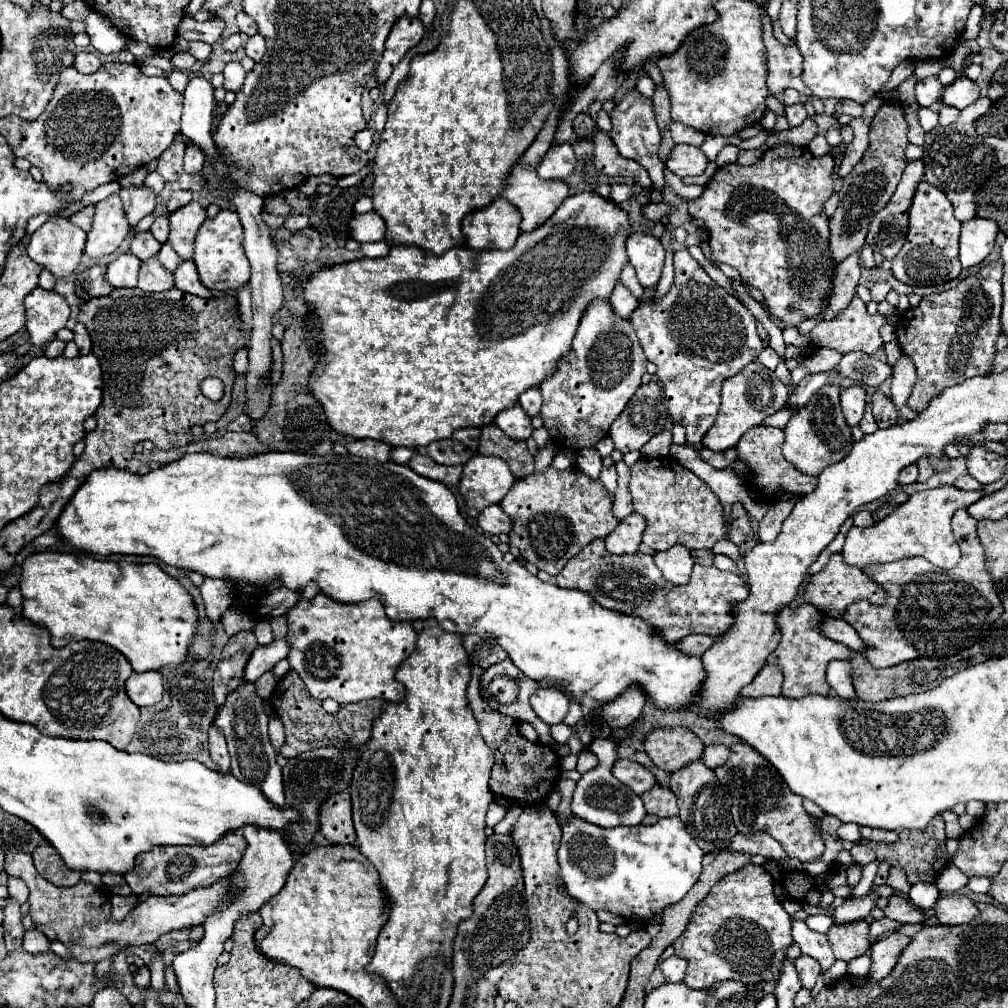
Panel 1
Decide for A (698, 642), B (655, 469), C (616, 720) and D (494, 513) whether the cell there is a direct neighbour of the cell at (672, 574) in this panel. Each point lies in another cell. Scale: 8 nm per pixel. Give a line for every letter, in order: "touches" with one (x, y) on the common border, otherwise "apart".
A: apart
B: touches (672, 546)
C: apart
D: apart

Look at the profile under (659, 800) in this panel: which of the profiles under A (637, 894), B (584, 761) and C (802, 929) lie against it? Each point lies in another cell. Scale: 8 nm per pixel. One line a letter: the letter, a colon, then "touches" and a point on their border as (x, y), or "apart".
A: touches (668, 816)
B: apart
C: apart

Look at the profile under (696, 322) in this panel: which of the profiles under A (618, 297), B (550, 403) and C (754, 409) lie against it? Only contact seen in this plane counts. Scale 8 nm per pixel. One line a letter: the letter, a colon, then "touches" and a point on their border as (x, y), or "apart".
A: touches (633, 311)
B: touches (639, 339)
C: touches (720, 399)

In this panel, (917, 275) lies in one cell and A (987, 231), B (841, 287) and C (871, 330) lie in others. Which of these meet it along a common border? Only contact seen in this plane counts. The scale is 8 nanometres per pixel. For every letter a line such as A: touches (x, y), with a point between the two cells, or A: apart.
A: touches (958, 246)
B: apart
C: apart

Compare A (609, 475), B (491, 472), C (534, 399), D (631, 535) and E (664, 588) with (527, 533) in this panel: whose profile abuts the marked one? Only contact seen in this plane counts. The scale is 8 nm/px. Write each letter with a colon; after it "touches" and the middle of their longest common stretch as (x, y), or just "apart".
A: touches (604, 486)
B: touches (507, 491)
C: apart
D: touches (613, 529)
E: touches (578, 552)

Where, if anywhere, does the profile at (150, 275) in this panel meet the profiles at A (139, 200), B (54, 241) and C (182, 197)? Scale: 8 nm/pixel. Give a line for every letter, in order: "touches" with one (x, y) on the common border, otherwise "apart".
A: apart
B: apart
C: apart

